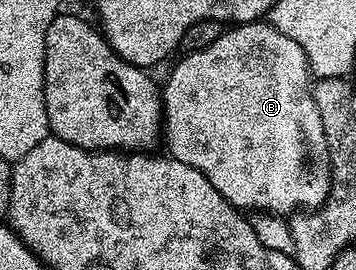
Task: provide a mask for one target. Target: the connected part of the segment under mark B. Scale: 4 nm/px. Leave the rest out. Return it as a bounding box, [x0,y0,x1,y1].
[161,21,333,217]

